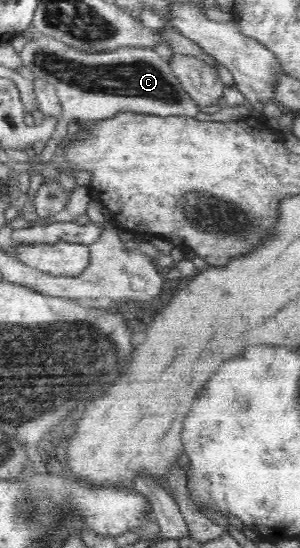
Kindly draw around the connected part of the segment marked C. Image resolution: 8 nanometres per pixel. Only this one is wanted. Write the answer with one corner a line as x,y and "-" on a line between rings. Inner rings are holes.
43,35
34,36
20,50
26,73
44,80
56,91
62,103
62,121
53,136
44,143
42,162
54,158
69,120
97,122
116,118
118,114
147,114
148,116
195,116
198,105
186,94
174,75
169,62
164,61
152,47
122,48
110,54
85,55

